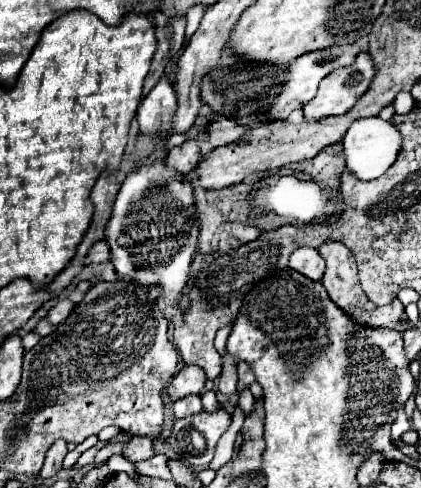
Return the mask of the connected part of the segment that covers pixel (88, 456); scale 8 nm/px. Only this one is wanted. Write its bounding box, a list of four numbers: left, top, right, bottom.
[73,441,108,468]

